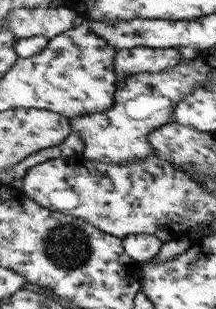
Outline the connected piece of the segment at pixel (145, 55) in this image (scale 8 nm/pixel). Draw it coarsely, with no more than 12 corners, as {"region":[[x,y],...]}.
{"region":[[176,47],[119,50],[119,81],[161,72],[184,59]]}

